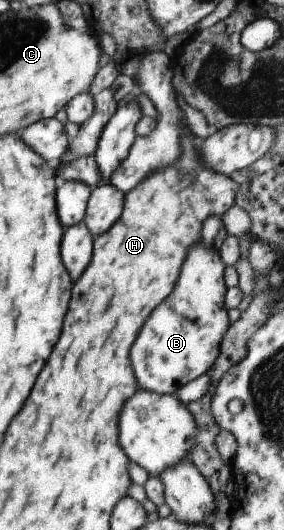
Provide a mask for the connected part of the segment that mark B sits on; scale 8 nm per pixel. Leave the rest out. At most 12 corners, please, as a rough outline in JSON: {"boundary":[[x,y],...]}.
{"boundary":[[187,251],[131,347],[138,388],[177,396],[231,325],[220,253]]}

